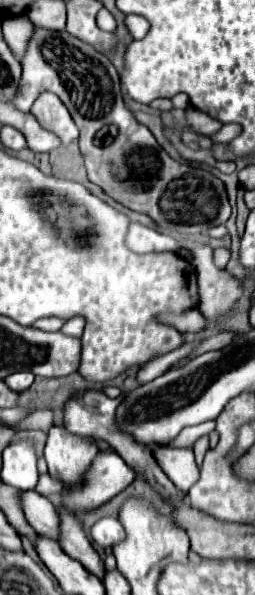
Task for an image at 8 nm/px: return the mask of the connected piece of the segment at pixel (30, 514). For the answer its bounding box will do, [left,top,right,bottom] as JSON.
[24,491,60,541]

